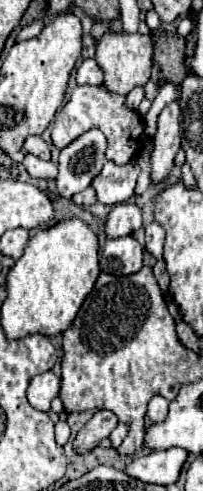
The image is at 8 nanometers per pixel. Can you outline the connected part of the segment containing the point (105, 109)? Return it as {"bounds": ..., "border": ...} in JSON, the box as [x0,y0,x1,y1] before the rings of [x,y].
{"bounds":[52,85,144,165],"border":[[[82,85],[76,87],[72,91],[70,101],[58,111],[54,125],[52,125],[52,143],[62,149],[68,143],[72,143],[76,137],[80,137],[86,129],[90,127],[100,127],[106,137],[108,137],[108,145],[110,149],[106,151],[106,157],[118,165],[124,165],[126,161],[130,161],[136,151],[142,145],[142,135],[144,135],[144,127],[142,127],[142,117],[134,111],[128,109],[124,105],[126,97],[118,97],[116,93],[106,93],[106,89],[102,87],[92,87],[92,85]]]}

